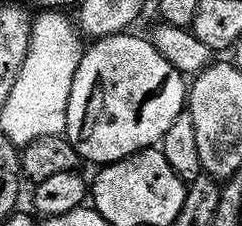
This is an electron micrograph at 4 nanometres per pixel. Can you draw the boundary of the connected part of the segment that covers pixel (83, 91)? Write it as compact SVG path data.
M119 35L95 40L85 50L82 62L72 83L72 95L68 103L68 123L64 134L70 146L78 152L83 162L91 161L97 167L114 165L134 153L155 148L174 129L178 116L183 116L188 105L188 81L176 71L160 51L156 51L153 40L142 37Z

